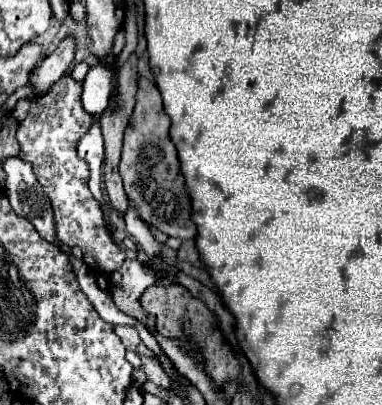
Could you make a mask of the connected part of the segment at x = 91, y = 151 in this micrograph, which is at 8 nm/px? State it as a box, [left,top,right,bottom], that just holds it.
[77,122,109,212]

